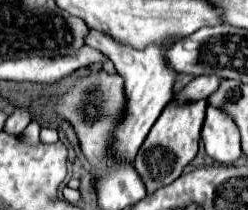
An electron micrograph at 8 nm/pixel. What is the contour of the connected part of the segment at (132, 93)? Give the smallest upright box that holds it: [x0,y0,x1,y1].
[85,30,177,162]

